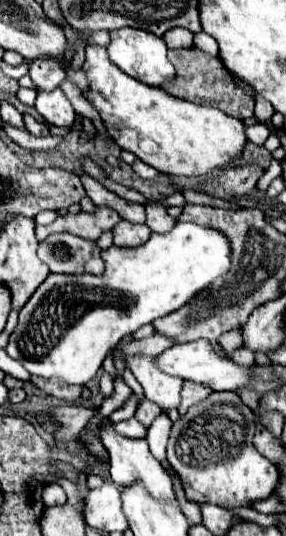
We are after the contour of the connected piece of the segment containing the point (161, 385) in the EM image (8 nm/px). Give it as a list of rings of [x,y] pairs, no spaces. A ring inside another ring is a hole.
[[[130,357],[126,363],[132,369],[138,383],[142,385],[146,399],[154,401],[162,411],[180,407],[182,379],[156,369],[154,357]]]

